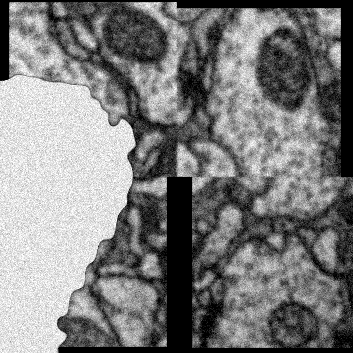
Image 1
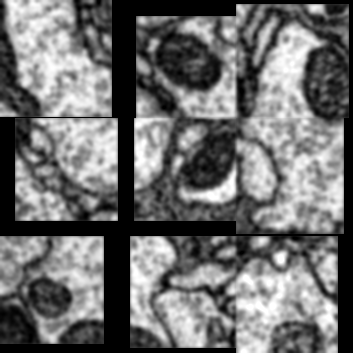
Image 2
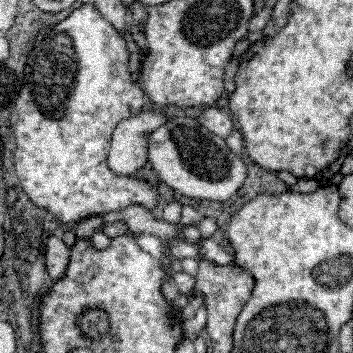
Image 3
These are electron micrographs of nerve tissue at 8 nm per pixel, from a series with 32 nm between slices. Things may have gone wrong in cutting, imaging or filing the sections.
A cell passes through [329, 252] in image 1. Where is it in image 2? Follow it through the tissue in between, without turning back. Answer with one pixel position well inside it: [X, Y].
[328, 271]

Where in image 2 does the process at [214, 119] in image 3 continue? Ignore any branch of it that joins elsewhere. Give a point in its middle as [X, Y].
[194, 134]

